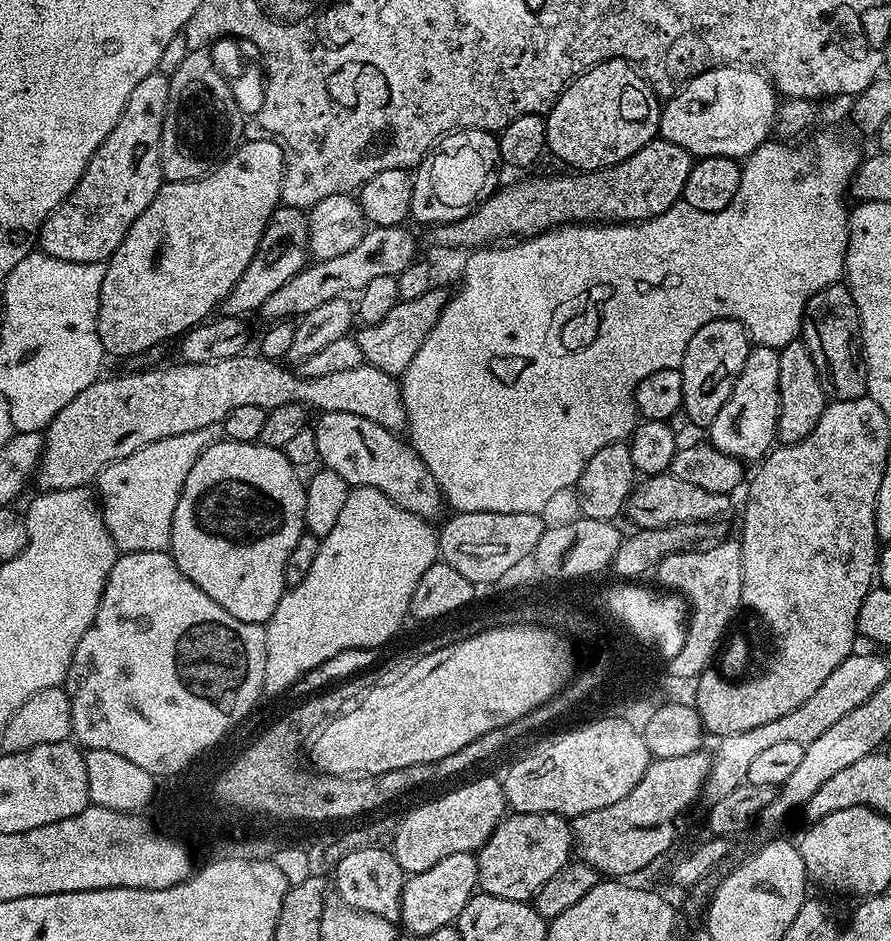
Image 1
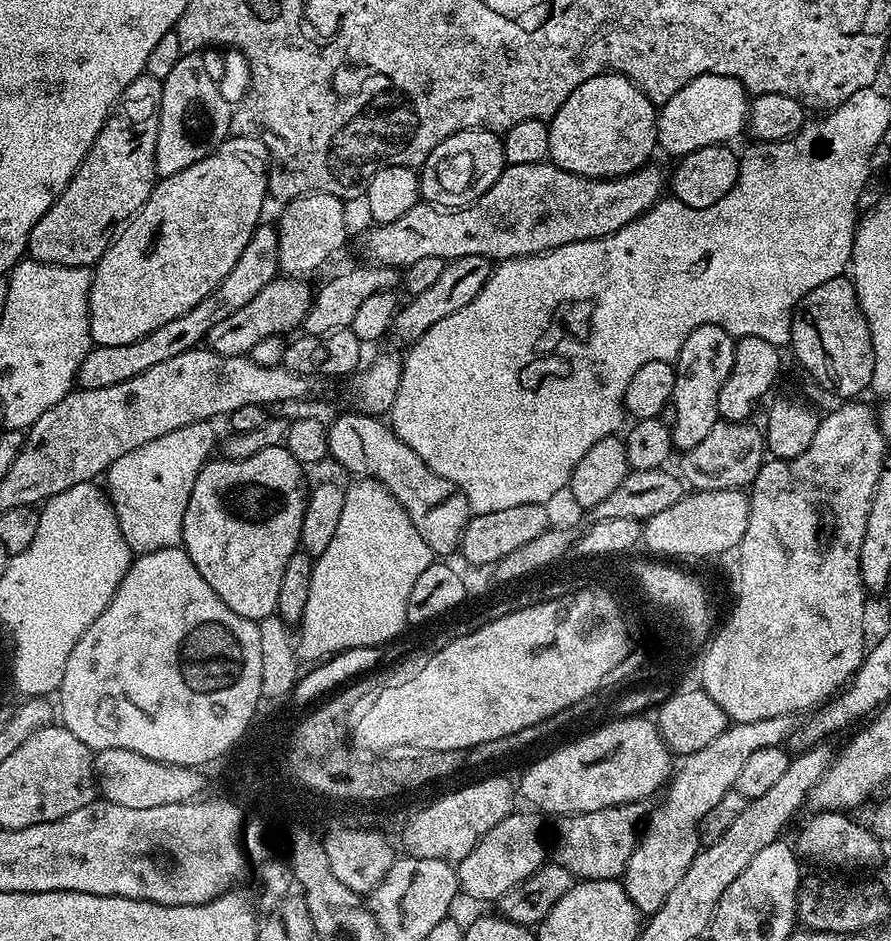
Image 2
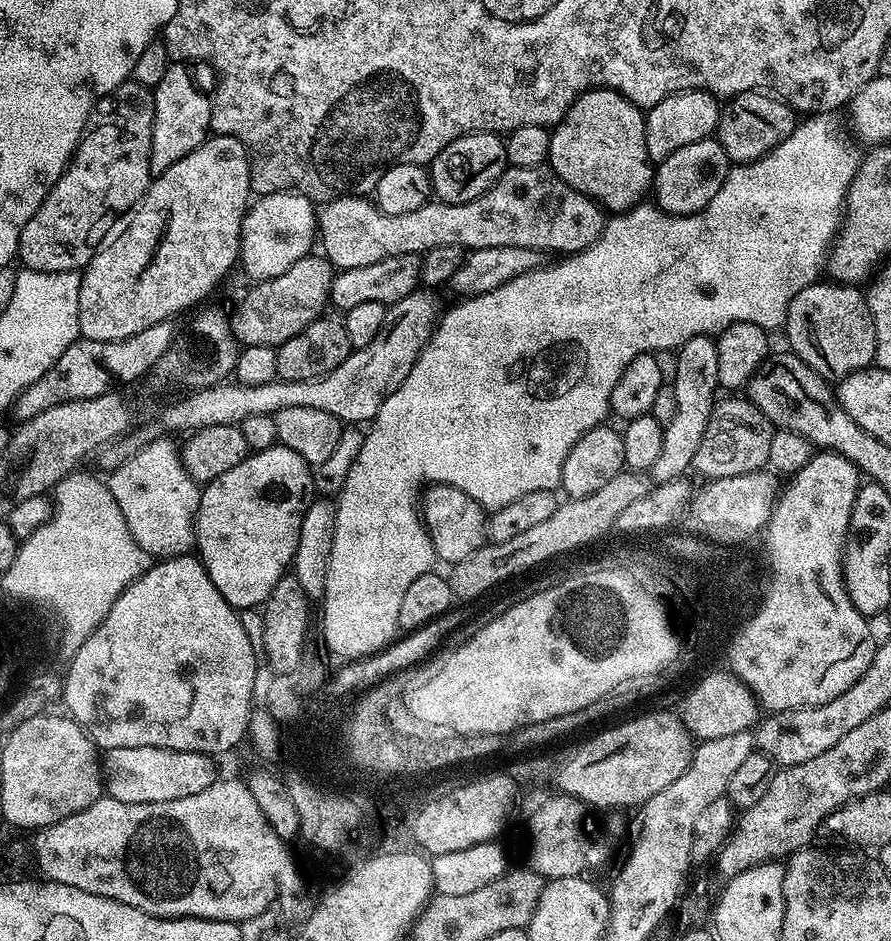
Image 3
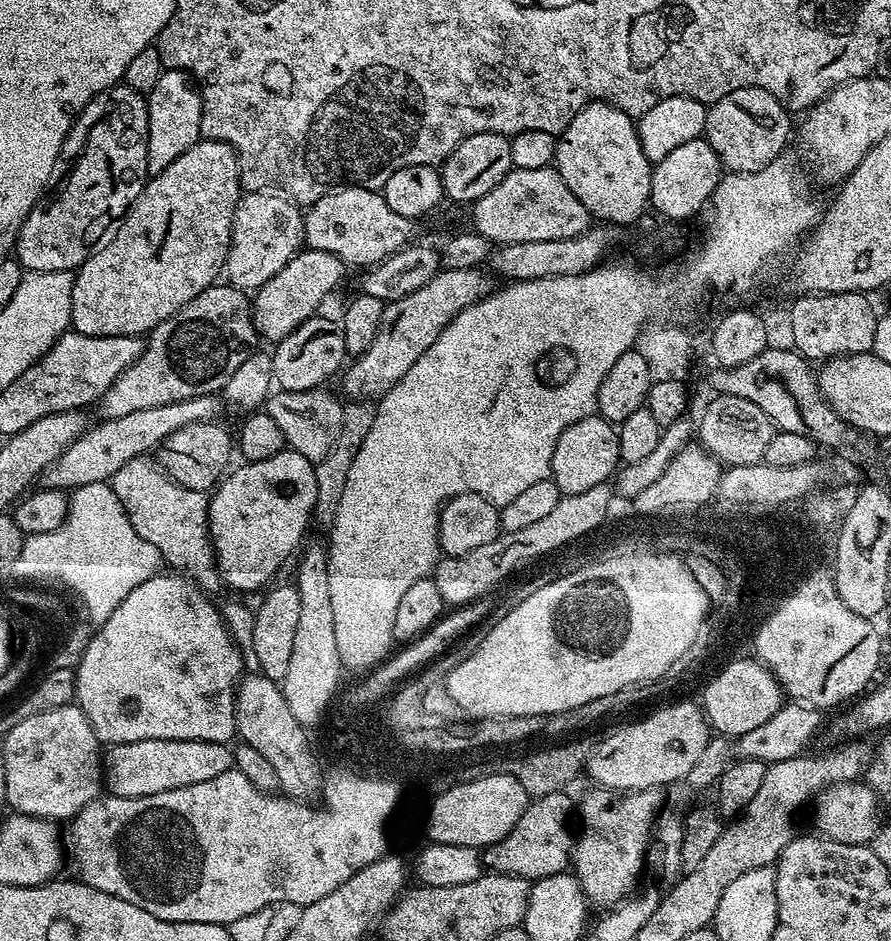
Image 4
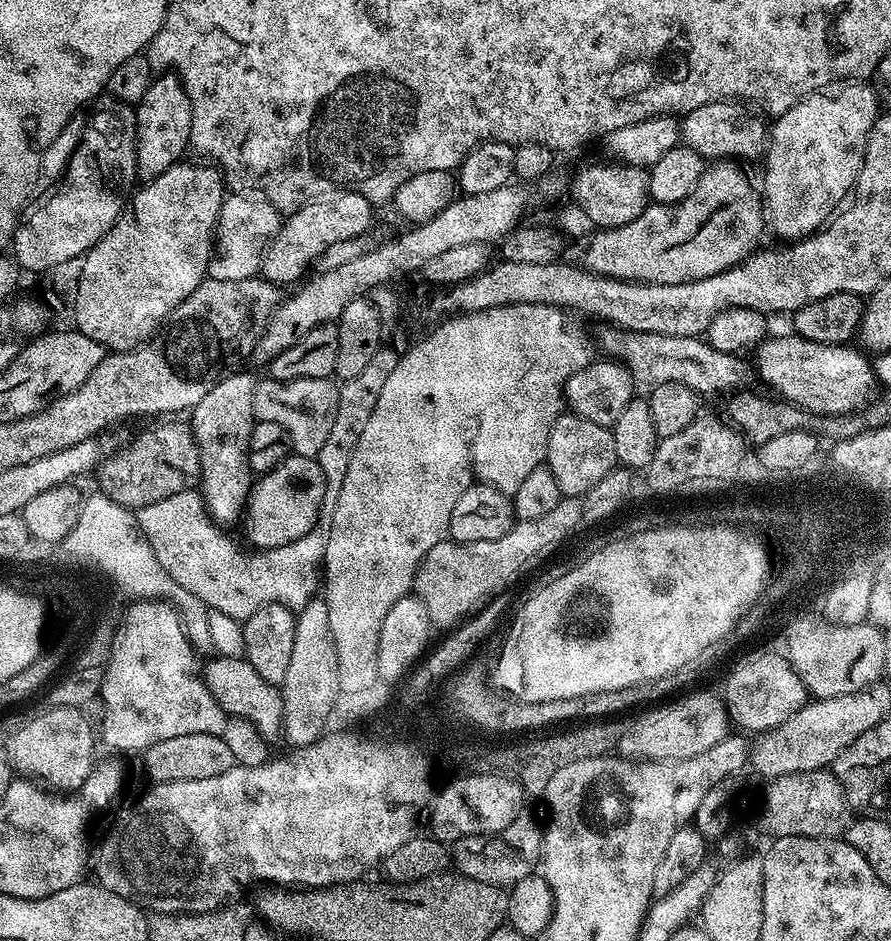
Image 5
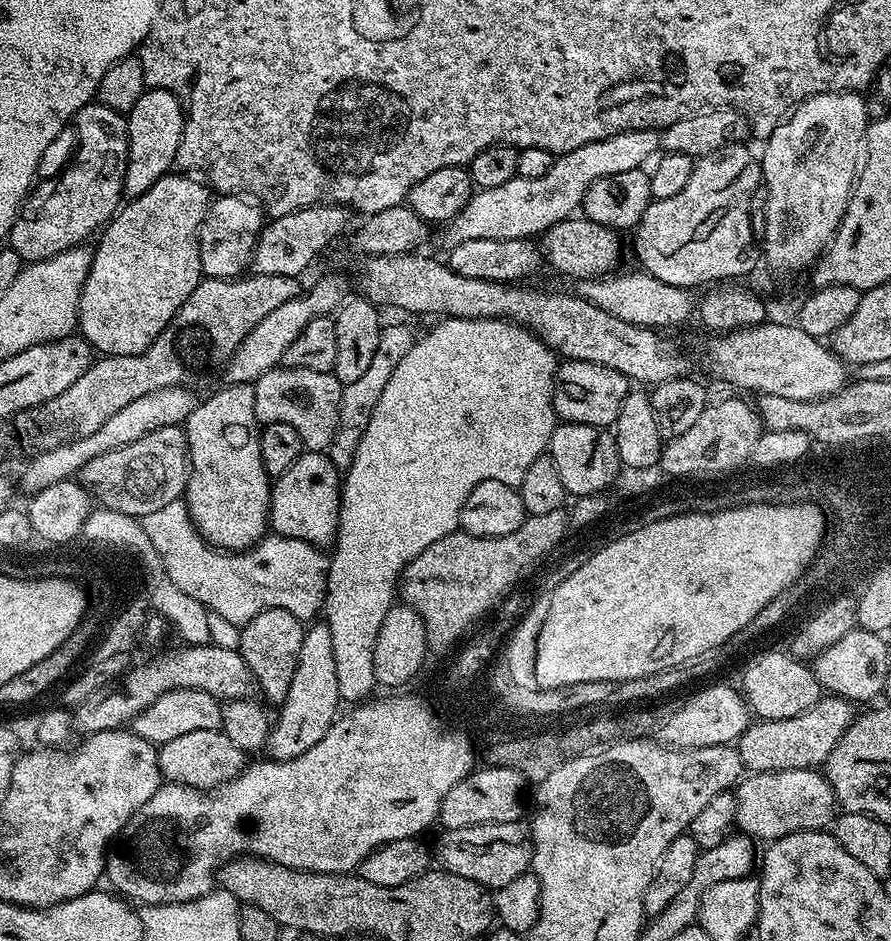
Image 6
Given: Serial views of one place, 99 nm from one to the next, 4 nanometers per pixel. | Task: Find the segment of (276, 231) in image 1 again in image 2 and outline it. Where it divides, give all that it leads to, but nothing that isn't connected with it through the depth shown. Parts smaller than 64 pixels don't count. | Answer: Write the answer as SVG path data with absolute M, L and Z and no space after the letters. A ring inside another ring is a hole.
M261 223L254 230L250 242L246 242L246 250L242 250L242 258L234 262L234 270L222 278L222 282L209 296L202 298L194 310L186 310L184 316L174 318L174 322L166 322L166 326L158 326L146 338L138 342L130 342L126 346L93 346L82 358L82 366L76 371L76 384L80 388L102 390L106 386L118 386L118 382L126 382L146 370L150 366L158 366L158 362L167 362L176 355L188 352L197 347L218 326L218 322L230 318L246 302L251 302L257 294L277 279L280 259L278 258L278 234L273 225Z

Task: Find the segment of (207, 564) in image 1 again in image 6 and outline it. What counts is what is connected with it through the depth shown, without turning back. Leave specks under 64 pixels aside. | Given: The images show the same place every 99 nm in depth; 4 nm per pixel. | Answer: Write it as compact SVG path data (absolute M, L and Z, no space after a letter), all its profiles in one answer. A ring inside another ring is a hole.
M304 451L294 466L273 483L270 528L275 535L305 540L317 546L331 545L340 526L342 472L333 466L324 452Z

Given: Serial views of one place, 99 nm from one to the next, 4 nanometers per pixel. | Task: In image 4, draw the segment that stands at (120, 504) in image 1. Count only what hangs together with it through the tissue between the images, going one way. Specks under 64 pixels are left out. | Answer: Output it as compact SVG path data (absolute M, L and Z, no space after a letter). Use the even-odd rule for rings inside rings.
M152 458L126 462L126 466L112 476L110 483L114 494L118 494L134 530L138 530L150 546L157 548L161 561L172 567L169 569L187 574L205 593L212 594L216 587L221 587L222 581L216 568L216 551L208 533L209 497L170 479L155 459L148 459Z

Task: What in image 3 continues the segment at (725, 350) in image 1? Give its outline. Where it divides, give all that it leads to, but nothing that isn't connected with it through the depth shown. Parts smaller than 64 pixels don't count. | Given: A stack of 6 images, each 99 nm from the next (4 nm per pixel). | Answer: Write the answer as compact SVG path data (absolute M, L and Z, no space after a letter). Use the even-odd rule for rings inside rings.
M712 336L690 338L675 353L676 377L671 377L674 394L678 398L678 410L674 413L674 422L664 429L662 450L658 453L658 462L650 469L650 476L657 485L679 481L684 471L689 471L694 462L694 454L706 434L706 422L710 422L712 406L718 399L718 350Z

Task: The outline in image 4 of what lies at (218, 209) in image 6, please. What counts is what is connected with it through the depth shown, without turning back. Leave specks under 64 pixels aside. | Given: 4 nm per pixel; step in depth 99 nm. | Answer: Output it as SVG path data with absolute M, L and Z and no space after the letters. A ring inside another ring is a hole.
M244 192L234 210L232 237L223 275L227 283L241 290L261 288L304 244L304 212L283 194Z

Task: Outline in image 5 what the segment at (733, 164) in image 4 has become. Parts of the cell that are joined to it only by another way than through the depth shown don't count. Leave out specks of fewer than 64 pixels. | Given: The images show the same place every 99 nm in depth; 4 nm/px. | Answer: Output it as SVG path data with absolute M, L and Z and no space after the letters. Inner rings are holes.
M715 100L690 110L682 120L682 140L708 162L759 161L765 155L770 139L770 128L763 115L755 116L749 105L731 100Z

